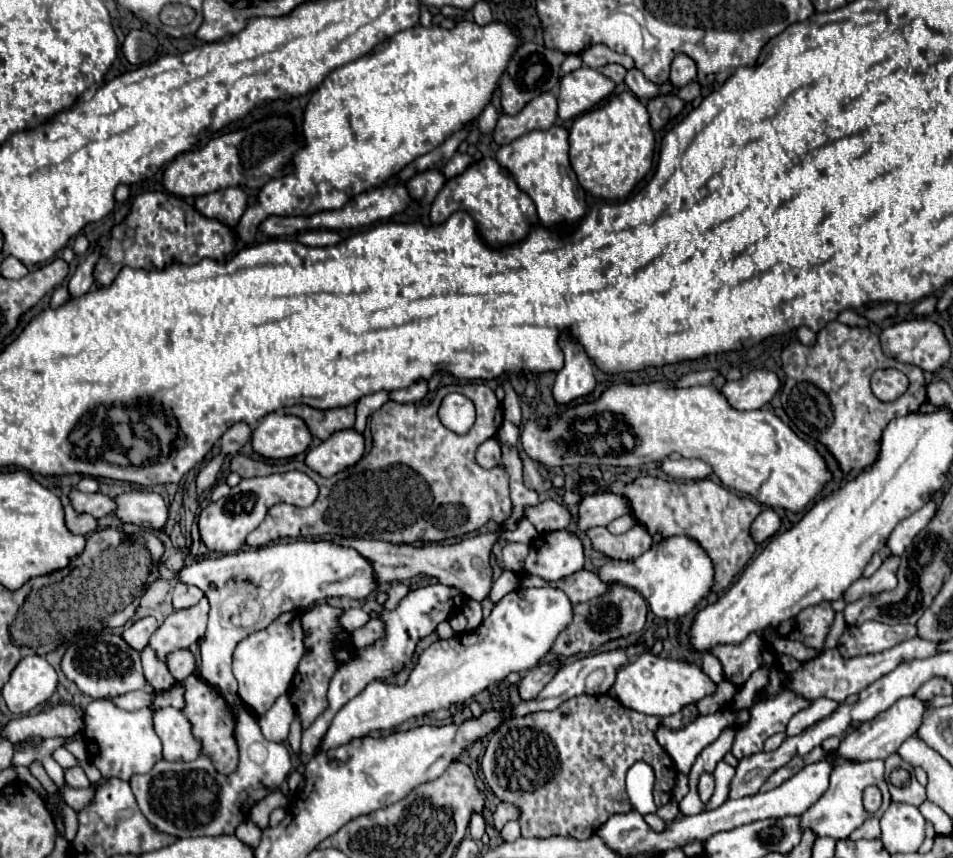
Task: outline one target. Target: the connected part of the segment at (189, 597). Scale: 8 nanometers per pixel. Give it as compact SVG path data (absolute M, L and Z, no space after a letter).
M178 583L174 589L174 609L188 609L188 607L196 605L202 597L204 597L204 593L198 587Z

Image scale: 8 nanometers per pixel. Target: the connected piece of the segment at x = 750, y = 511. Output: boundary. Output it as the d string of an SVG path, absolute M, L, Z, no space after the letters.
M638 477L626 485L614 483L610 485L610 491L620 493L630 501L632 513L650 531L650 535L688 535L696 539L714 561L716 577L712 591L728 589L732 579L746 567L746 563L756 551L756 543L750 537L750 525L762 511L762 505L752 497L742 497L728 491L712 479L676 483L656 477Z

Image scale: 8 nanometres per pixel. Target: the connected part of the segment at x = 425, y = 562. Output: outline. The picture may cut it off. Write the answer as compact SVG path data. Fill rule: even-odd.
M488 533L488 535L466 537L454 545L432 543L418 547L418 549L406 543L398 545L398 543L376 541L376 539L340 539L336 543L356 547L360 555L370 559L374 563L380 583L400 583L416 575L430 575L430 577L436 577L442 585L458 589L468 599L484 601L488 597L490 583L492 583L490 551L496 539L498 539L498 533Z

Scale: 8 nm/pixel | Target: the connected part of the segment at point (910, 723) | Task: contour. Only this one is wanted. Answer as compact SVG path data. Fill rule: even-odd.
M916 697L898 699L888 711L876 715L874 719L862 723L858 729L848 733L842 739L840 749L836 753L844 755L846 759L886 759L888 755L896 753L896 747L900 747L900 743L904 743L908 737L912 737L918 731L918 727L922 725L924 711L926 705Z

